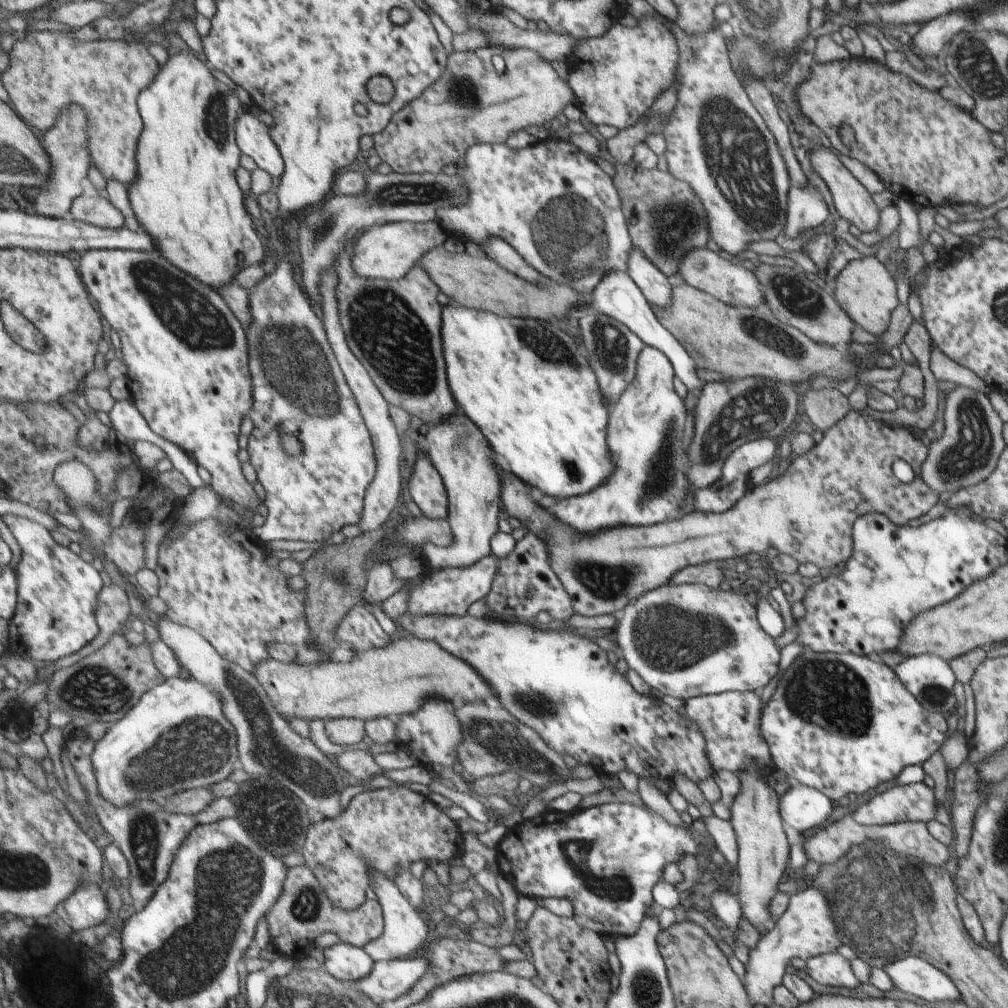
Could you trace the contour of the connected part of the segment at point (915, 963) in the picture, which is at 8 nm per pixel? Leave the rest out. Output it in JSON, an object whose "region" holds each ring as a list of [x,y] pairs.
{"region":[[[918,956],[890,961],[883,970],[890,976],[896,990],[926,1002],[946,1002],[961,997],[958,988],[944,972]]]}

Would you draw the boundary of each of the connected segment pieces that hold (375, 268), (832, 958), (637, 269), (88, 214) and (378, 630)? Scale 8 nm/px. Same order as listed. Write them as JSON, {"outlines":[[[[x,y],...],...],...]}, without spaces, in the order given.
{"outlines":[[[[398,221],[372,226],[366,229],[354,244],[354,256],[352,256],[354,272],[362,278],[399,280],[418,265],[420,258],[428,250],[444,245],[447,239],[448,236],[438,221],[426,223]]],[[[838,952],[814,956],[808,960],[806,972],[821,985],[854,989],[861,984],[850,960]]],[[[634,248],[633,256],[629,259],[627,274],[640,288],[649,304],[658,308],[672,306],[672,286],[668,277],[654,267],[640,248]]],[[[106,192],[96,196],[83,195],[73,205],[71,217],[105,228],[124,228],[124,214],[112,204]]],[[[360,603],[342,619],[336,630],[339,642],[357,647],[357,652],[366,652],[372,648],[388,646],[392,639],[378,624],[378,620]]]]}

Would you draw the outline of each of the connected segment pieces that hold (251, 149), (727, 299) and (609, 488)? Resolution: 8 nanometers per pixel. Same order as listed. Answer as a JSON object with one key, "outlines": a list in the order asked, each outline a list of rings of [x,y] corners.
{"outlines":[[[[252,113],[243,114],[238,120],[238,143],[243,153],[254,159],[257,165],[276,178],[283,178],[287,172],[284,154],[270,138],[270,126]]],[[[698,248],[697,251],[689,252],[681,262],[679,276],[686,280],[693,288],[701,289],[702,292],[709,293],[717,300],[724,301],[725,304],[742,306],[742,308],[762,308],[769,303],[767,294],[763,289],[761,280],[754,276],[754,272],[728,262],[719,253],[712,252],[708,248]]],[[[649,345],[642,348],[638,359],[636,360],[636,369],[634,378],[622,396],[610,408],[609,424],[609,446],[613,450],[619,470],[617,474],[603,484],[600,488],[594,488],[590,493],[582,494],[557,501],[552,496],[544,495],[537,502],[547,511],[552,513],[556,520],[562,524],[568,524],[570,530],[582,534],[582,536],[597,535],[602,528],[610,526],[650,526],[658,524],[670,518],[670,514],[684,502],[688,500],[686,492],[690,488],[686,470],[690,467],[688,462],[688,446],[682,442],[684,432],[686,432],[686,414],[687,406],[684,406],[682,398],[674,390],[674,372],[673,364],[670,364],[669,358],[666,358],[660,350],[650,347]]]]}

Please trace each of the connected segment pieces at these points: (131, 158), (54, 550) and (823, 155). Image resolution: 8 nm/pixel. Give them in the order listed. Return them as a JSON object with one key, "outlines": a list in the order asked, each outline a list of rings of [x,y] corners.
{"outlines":[[[[52,31],[52,32],[30,32],[29,34],[25,34],[23,36],[19,36],[17,43],[14,46],[14,50],[11,52],[10,56],[11,66],[10,70],[6,70],[4,74],[1,74],[3,78],[4,85],[8,92],[10,92],[10,98],[12,98],[12,106],[15,108],[16,112],[22,116],[22,119],[35,130],[39,131],[42,134],[47,133],[52,130],[54,126],[57,124],[58,120],[61,119],[62,112],[64,112],[64,108],[68,108],[68,106],[72,106],[72,104],[80,104],[80,106],[84,106],[84,108],[90,108],[90,116],[94,116],[90,120],[90,154],[93,156],[93,165],[98,168],[104,175],[107,180],[116,180],[124,186],[126,186],[128,191],[128,196],[130,196],[130,189],[133,187],[134,180],[136,180],[136,174],[138,174],[138,148],[140,146],[140,138],[142,138],[142,132],[144,132],[144,120],[142,120],[142,114],[140,114],[140,108],[138,108],[138,96],[146,90],[146,88],[150,88],[150,84],[154,84],[158,79],[158,74],[162,72],[162,67],[160,66],[160,62],[154,58],[154,54],[148,50],[148,46],[146,44],[142,44],[142,42],[128,42],[128,40],[72,40],[72,36],[70,34],[66,34],[65,32],[60,31]]],[[[6,514],[2,519],[11,529],[22,550],[22,558],[17,565],[18,611],[10,621],[11,645],[18,653],[41,665],[56,662],[60,658],[80,652],[82,648],[100,636],[100,624],[96,620],[96,609],[98,600],[100,600],[100,592],[104,590],[104,584],[106,584],[102,574],[92,562],[86,562],[69,545],[61,544],[46,526],[42,526],[30,518],[24,518],[24,516],[16,516],[16,514]]],[[[826,143],[812,150],[810,154],[810,164],[816,170],[816,174],[822,178],[826,186],[832,193],[834,206],[838,211],[838,215],[844,218],[848,223],[856,226],[862,233],[869,233],[880,228],[880,212],[876,208],[876,204],[872,202],[872,196],[868,194],[868,190],[864,190],[864,186],[848,172],[848,168],[842,166],[842,162],[838,160],[838,156],[834,154],[832,148]]]]}

